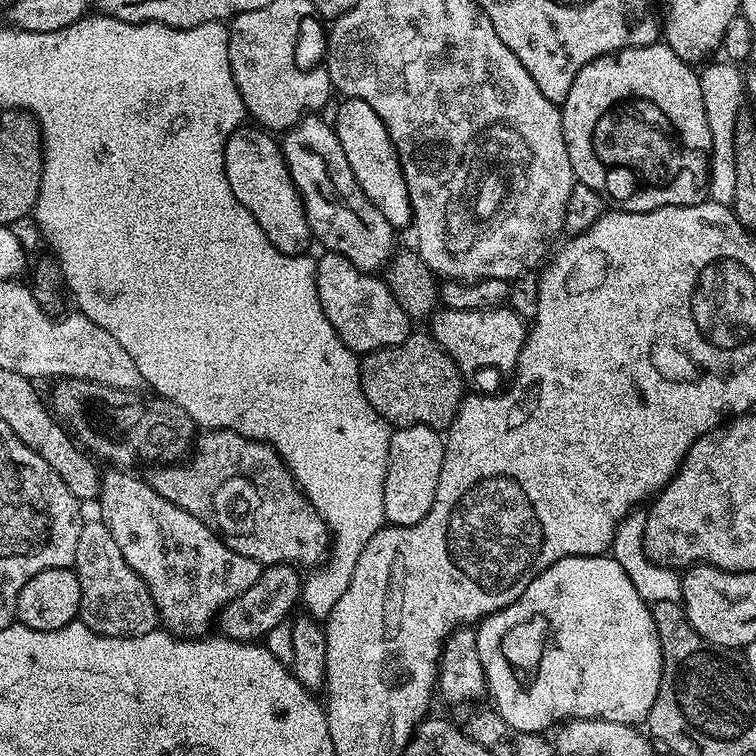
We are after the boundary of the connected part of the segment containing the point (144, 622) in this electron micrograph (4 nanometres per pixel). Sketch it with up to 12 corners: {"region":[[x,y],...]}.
{"region":[[103,520],[81,523],[79,623],[157,631],[154,598]]}

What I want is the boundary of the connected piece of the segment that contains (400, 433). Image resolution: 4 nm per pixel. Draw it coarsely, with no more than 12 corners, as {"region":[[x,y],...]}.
{"region":[[397,427],[384,483],[389,525],[422,522],[438,490],[445,437]]}

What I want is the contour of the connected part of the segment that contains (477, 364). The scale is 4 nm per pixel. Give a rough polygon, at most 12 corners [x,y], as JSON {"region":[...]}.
{"region":[[507,306],[441,307],[433,342],[464,374],[511,373],[526,335]]}

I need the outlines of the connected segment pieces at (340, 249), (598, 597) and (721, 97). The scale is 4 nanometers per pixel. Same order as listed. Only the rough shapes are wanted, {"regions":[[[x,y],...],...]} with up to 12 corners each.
{"regions":[[[302,130],[283,133],[288,174],[321,249],[372,274],[394,229],[357,216],[328,159]],[[611,555],[475,629],[513,733],[640,726],[662,646]],[[735,63],[699,73],[712,139],[707,195],[734,198],[734,130],[745,94]]]}

